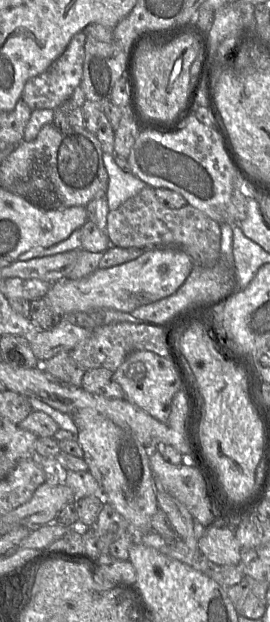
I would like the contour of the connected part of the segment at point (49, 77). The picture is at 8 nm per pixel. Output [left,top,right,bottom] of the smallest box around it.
[21,31,86,110]

